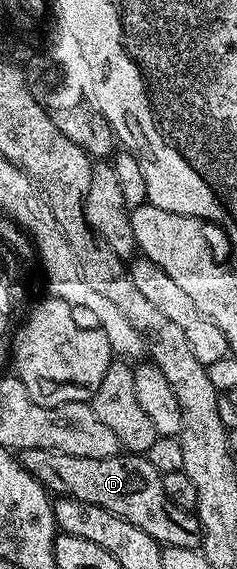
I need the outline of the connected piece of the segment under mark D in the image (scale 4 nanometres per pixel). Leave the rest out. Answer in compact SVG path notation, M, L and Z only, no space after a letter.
M31 448L20 451L19 461L21 467L41 482L46 491L95 504L135 524L135 528L143 528L143 532L147 532L147 536L161 543L162 547L178 546L196 550L202 545L201 521L194 511L179 508L171 504L171 500L167 500L161 483L162 474L149 463L148 457L118 452L110 458L88 458L43 448Z

